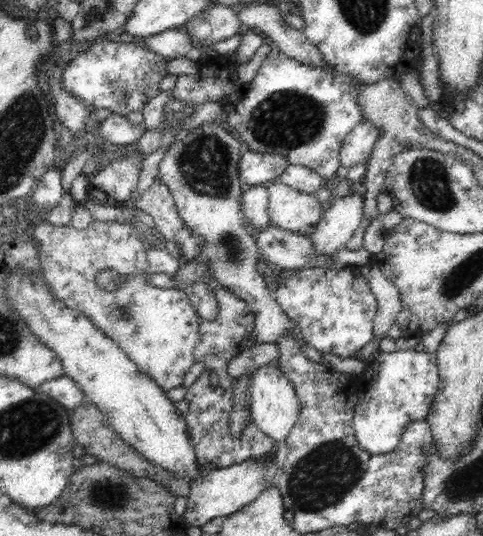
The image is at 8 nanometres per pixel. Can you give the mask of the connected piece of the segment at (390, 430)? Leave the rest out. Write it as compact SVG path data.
M413 348L403 350L385 350L374 358L373 362L367 364L361 377L364 379L364 393L353 412L353 435L368 453L385 454L395 450L401 438L404 436L405 428L409 422L425 420L431 404L439 389L439 365L435 358L436 353L429 353L426 350L417 351Z

